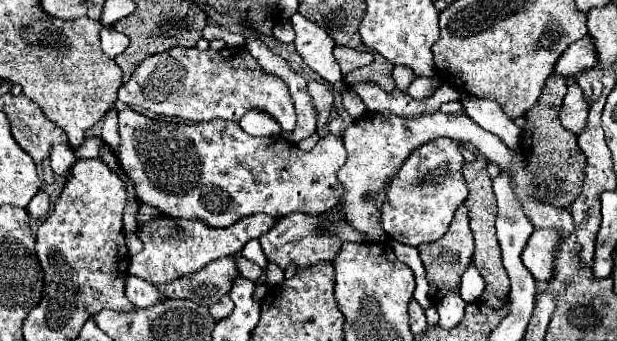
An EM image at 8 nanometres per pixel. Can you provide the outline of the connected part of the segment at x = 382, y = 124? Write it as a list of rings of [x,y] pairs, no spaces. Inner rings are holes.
[[[365,112],[361,114],[357,120],[353,120],[345,130],[343,130],[343,144],[345,150],[349,154],[347,164],[339,170],[339,180],[345,186],[345,194],[343,200],[339,202],[339,212],[343,214],[343,218],[357,228],[359,232],[363,232],[365,236],[371,238],[385,238],[387,234],[381,230],[379,226],[379,208],[381,202],[385,200],[385,186],[391,182],[391,178],[397,174],[399,166],[409,158],[409,154],[439,136],[447,136],[459,142],[473,142],[481,154],[485,154],[489,158],[489,162],[495,162],[501,166],[501,170],[509,168],[513,170],[513,180],[515,180],[515,192],[519,194],[521,202],[523,202],[523,210],[529,216],[529,220],[533,222],[535,228],[555,228],[561,232],[557,248],[555,248],[555,258],[559,254],[561,244],[565,242],[565,238],[573,232],[575,224],[573,224],[573,216],[557,206],[545,204],[541,200],[535,198],[535,190],[537,184],[533,182],[533,176],[525,170],[525,160],[523,156],[517,156],[513,150],[509,150],[495,134],[483,130],[479,124],[475,124],[465,112],[463,114],[443,114],[443,112],[433,112],[433,114],[425,114],[425,116],[411,116],[411,118],[401,118],[401,116],[393,116],[389,112]]]

